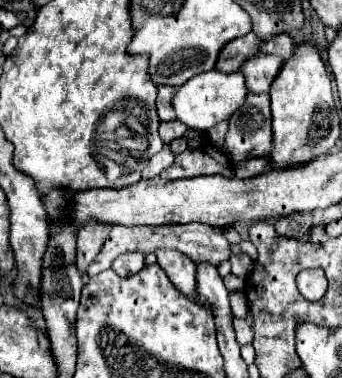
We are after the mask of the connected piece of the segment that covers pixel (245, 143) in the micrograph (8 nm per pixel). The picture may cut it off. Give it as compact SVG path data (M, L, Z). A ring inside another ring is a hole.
M248 93L244 105L232 115L224 151L232 161L268 157L272 151L272 115L268 93Z

